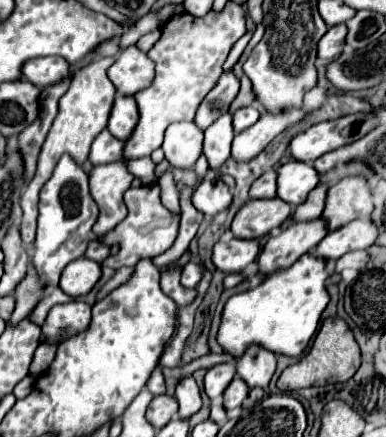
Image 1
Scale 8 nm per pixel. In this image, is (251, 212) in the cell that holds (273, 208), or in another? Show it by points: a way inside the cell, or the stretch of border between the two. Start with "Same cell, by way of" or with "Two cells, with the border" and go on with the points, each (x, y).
Same cell, by way of (262, 208)

